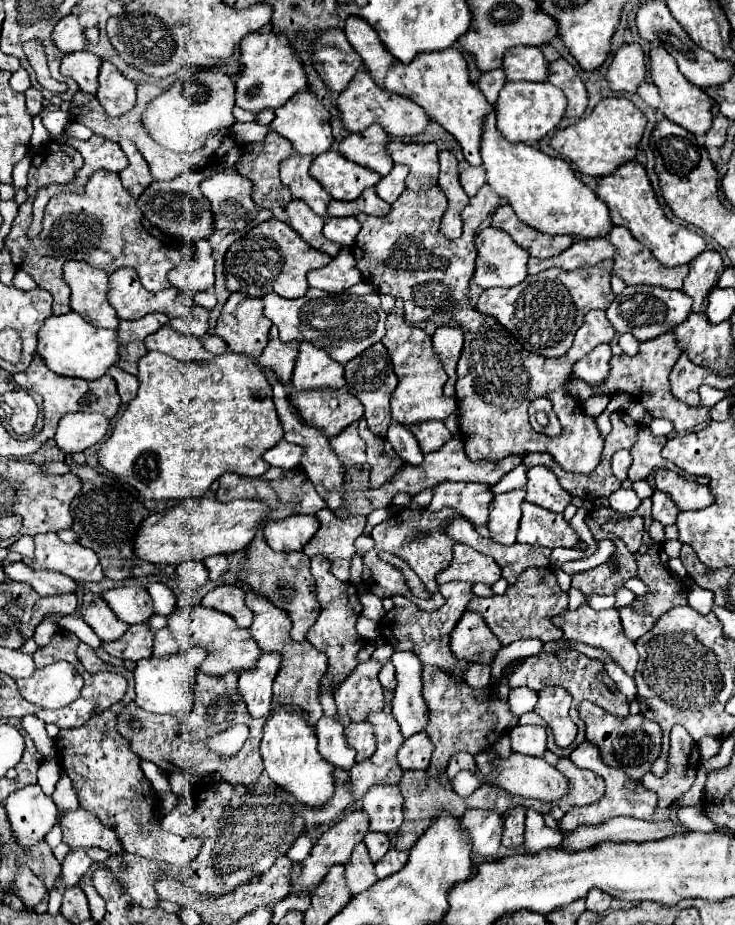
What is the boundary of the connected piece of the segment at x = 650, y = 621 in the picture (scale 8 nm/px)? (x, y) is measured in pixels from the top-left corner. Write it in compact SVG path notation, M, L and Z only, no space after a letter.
M653 542L653 546L649 548L647 554L643 554L641 558L637 558L639 564L639 578L647 584L649 594L642 599L636 598L632 605L619 610L621 616L621 624L625 630L625 636L629 640L637 640L641 638L645 632L649 632L653 628L655 621L673 606L685 606L687 604L687 586L683 580L679 580L679 576L669 568L669 558L663 552L659 542Z

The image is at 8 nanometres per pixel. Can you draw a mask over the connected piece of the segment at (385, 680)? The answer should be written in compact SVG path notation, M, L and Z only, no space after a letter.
M387 660L385 664L383 664L383 668L381 668L381 672L379 672L379 682L381 682L381 686L385 688L385 690L395 690L395 686L397 686L397 680L395 680L395 668L393 668L393 664L391 664L391 660Z

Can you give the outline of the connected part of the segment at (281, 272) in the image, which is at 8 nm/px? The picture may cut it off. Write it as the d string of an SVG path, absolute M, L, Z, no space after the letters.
M269 218L267 222L251 228L243 238L239 238L225 254L225 278L227 278L227 290L229 292L247 292L249 296L265 296L267 292L277 292L283 298L301 298L309 290L307 286L307 272L313 268L323 268L331 262L331 256L315 250L309 246L301 236L285 222L279 222L275 218Z

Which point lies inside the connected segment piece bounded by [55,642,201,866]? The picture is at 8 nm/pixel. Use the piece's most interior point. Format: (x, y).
(105, 771)

